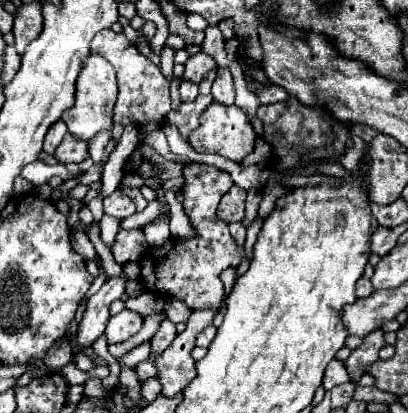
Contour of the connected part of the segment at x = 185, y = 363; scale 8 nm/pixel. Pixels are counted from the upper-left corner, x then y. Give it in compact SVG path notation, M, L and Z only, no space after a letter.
M193 311L187 321L187 329L173 339L169 349L153 357L159 371L157 379L163 385L163 395L173 397L195 379L195 361L191 357L191 349L195 347L195 337L211 325L215 315L217 311Z

